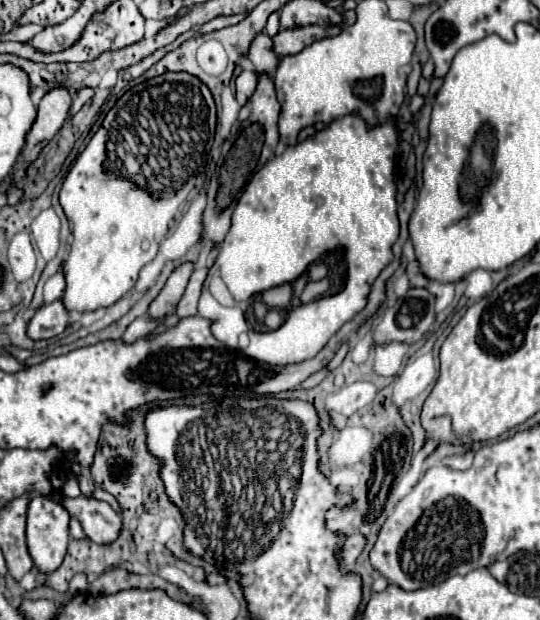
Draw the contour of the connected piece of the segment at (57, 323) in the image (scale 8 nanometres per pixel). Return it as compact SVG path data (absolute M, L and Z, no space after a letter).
M57 299L49 305L41 305L33 319L29 321L27 335L31 339L51 339L65 331L69 325L69 311L65 309L63 301Z

